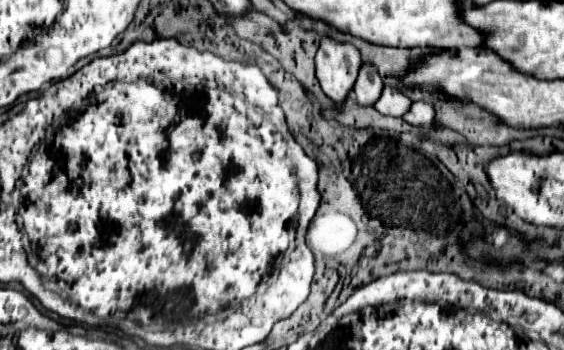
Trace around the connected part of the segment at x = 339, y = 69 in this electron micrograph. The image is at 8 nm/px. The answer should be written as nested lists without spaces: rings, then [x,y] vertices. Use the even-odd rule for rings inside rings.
[[[328,35],[322,37],[316,53],[316,77],[322,91],[336,103],[348,97],[362,65],[360,51],[352,43],[340,43]]]

